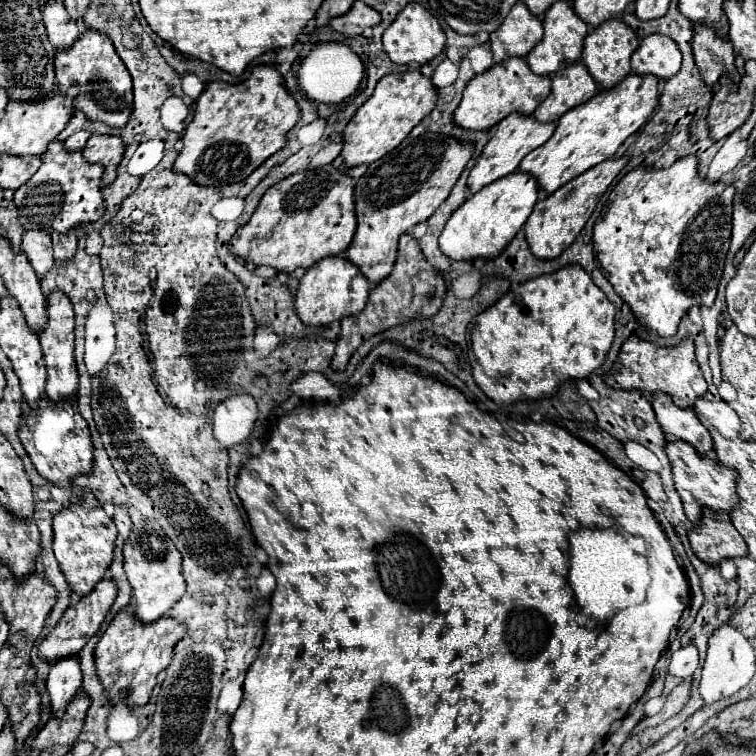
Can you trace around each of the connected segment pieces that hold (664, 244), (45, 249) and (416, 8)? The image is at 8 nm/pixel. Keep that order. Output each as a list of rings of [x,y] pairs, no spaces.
[[[697,157],[677,159],[669,169],[641,167],[629,171],[611,191],[607,207],[593,227],[593,251],[605,277],[617,295],[631,307],[635,321],[657,333],[673,337],[681,317],[693,307],[709,307],[715,301],[731,239],[731,203],[735,189],[723,183],[707,183],[697,175]]]
[[[25,231],[21,241],[21,251],[27,255],[37,277],[45,277],[53,267],[53,247],[51,237],[45,231]]]
[[[409,3],[393,21],[393,25],[389,25],[389,29],[385,29],[383,33],[383,49],[389,55],[389,59],[399,65],[429,63],[435,55],[443,51],[443,47],[445,47],[445,33],[439,21],[421,3]]]

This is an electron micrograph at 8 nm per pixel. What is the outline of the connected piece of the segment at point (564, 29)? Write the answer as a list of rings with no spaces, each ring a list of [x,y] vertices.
[[[555,1],[555,5],[551,5],[545,11],[543,29],[545,29],[543,39],[527,55],[527,63],[529,63],[533,73],[537,73],[537,75],[551,75],[557,69],[565,67],[567,63],[573,63],[577,59],[581,59],[583,39],[587,35],[589,25],[585,25],[585,21],[581,21],[581,17],[577,17],[577,13],[575,13],[575,9],[573,9],[573,5],[569,1]]]

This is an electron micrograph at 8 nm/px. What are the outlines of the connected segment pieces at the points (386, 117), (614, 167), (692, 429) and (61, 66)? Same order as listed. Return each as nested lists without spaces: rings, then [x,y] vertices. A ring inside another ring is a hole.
[[[407,69],[403,73],[389,73],[385,75],[373,95],[357,109],[343,133],[343,159],[347,167],[357,167],[361,163],[369,165],[389,151],[393,151],[409,133],[411,129],[433,111],[437,103],[437,89],[429,77],[425,77],[419,69]]]
[[[625,155],[619,157],[619,159],[601,161],[593,169],[581,173],[579,177],[571,179],[567,185],[559,187],[547,199],[537,201],[533,213],[529,215],[529,219],[527,219],[525,227],[523,227],[525,239],[529,243],[531,253],[535,257],[541,257],[541,259],[553,259],[563,249],[567,249],[573,243],[573,239],[577,237],[577,233],[583,229],[583,225],[587,223],[587,217],[593,213],[599,197],[609,189],[609,185],[619,175],[619,171],[627,165],[627,161],[629,161],[629,157],[625,157]]]
[[[655,393],[653,411],[659,427],[667,437],[675,437],[693,445],[701,457],[713,451],[713,441],[709,431],[699,423],[697,415],[691,409],[677,409],[677,405],[673,405],[673,401],[665,397],[665,393]],[[705,441],[707,441],[707,447],[705,447]]]
[[[87,31],[81,39],[77,39],[77,45],[73,49],[59,49],[55,55],[55,81],[59,91],[69,91],[71,87],[79,89],[79,95],[73,99],[73,111],[83,111],[89,121],[101,121],[109,127],[125,127],[133,113],[133,83],[129,77],[129,71],[125,69],[121,57],[117,55],[111,39],[107,35],[101,35],[97,31]]]

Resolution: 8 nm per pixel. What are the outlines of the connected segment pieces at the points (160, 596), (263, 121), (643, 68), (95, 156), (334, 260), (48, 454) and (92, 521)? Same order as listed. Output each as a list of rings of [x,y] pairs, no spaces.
[[[145,521],[141,527],[133,527],[131,537],[123,547],[125,557],[125,575],[133,589],[133,615],[139,623],[147,625],[163,615],[183,597],[185,579],[181,575],[181,553],[177,547],[161,533],[161,527],[155,521]]]
[[[257,65],[251,71],[251,77],[241,83],[225,83],[225,81],[213,81],[205,87],[201,97],[195,101],[195,115],[193,121],[187,125],[183,137],[181,137],[181,151],[173,165],[175,171],[185,173],[199,185],[225,185],[225,183],[237,183],[243,181],[261,165],[267,157],[271,157],[275,151],[279,151],[285,145],[287,131],[299,121],[299,109],[291,93],[285,89],[285,81],[281,73],[275,67],[269,65]]]
[[[653,33],[641,39],[637,51],[631,55],[631,67],[641,75],[669,79],[681,67],[681,51],[671,37]]]
[[[91,135],[85,149],[83,157],[89,163],[103,165],[103,185],[111,185],[113,179],[117,177],[117,165],[123,159],[125,143],[119,137],[113,135]]]
[[[341,255],[325,257],[309,267],[299,281],[299,289],[295,293],[295,309],[301,321],[307,325],[329,325],[333,321],[343,319],[345,315],[359,313],[365,307],[365,301],[371,291],[371,281],[365,279],[361,269]]]
[[[39,401],[35,411],[27,413],[27,419],[19,427],[19,439],[31,457],[39,475],[43,475],[53,485],[71,487],[73,477],[89,475],[93,471],[93,443],[85,419],[75,411],[73,401]]]
[[[83,491],[83,501],[63,509],[53,519],[53,553],[59,561],[61,573],[65,575],[69,587],[79,597],[89,595],[95,585],[105,577],[115,549],[117,527],[111,517],[103,511],[103,505],[95,499],[93,493]]]

